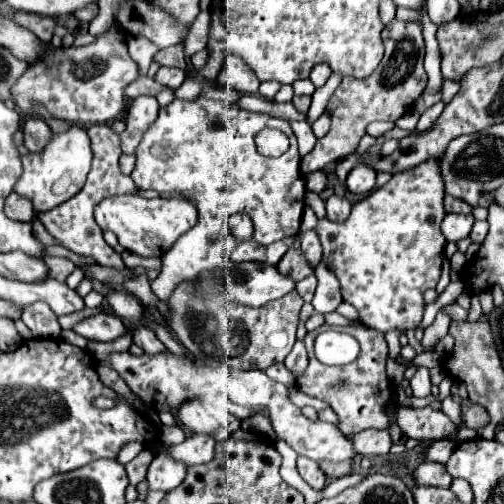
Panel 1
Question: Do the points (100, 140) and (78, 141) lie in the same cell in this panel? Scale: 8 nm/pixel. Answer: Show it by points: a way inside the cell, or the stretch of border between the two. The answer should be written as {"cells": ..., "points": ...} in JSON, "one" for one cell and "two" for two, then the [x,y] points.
{"cells":"two","points":[[73,196],[76,196],[77,192],[81,191],[91,171],[93,151],[91,150],[90,138],[86,131],[87,128]]}

